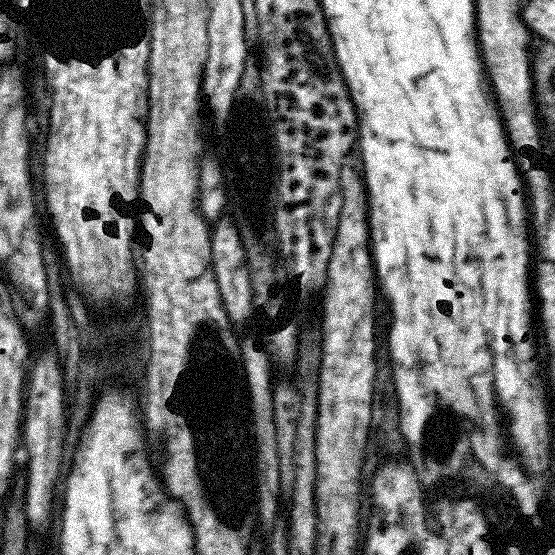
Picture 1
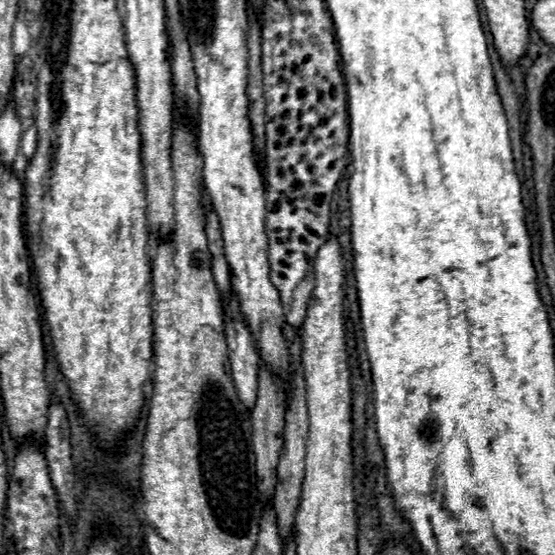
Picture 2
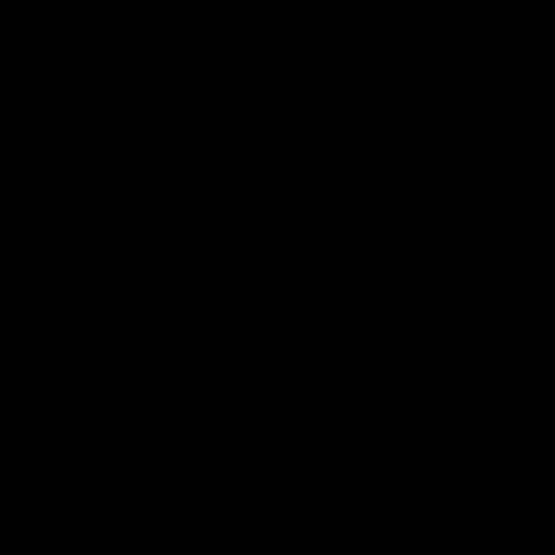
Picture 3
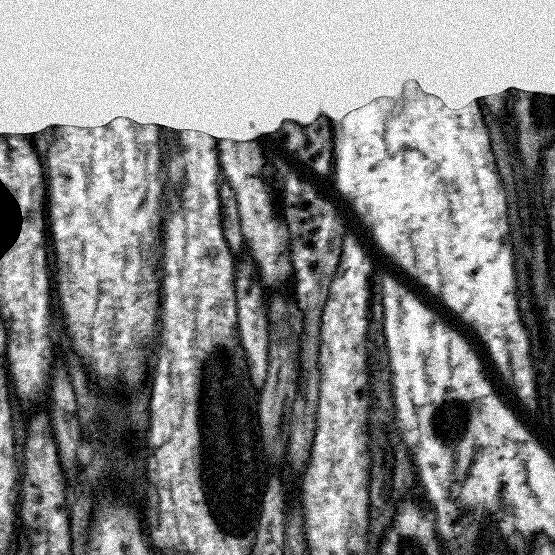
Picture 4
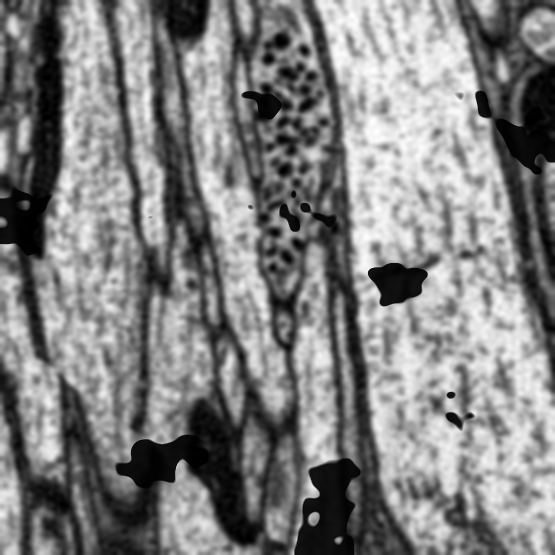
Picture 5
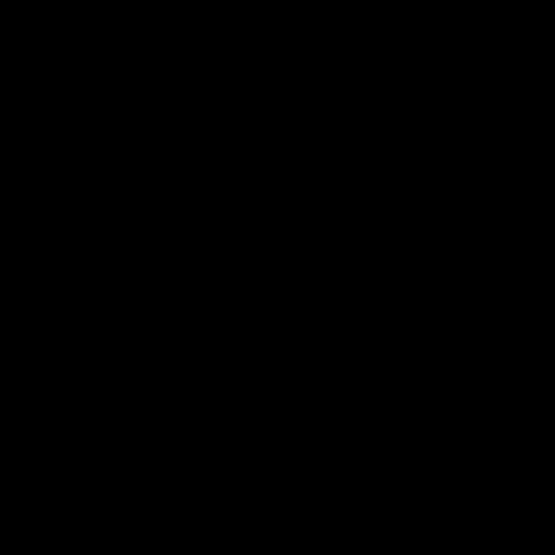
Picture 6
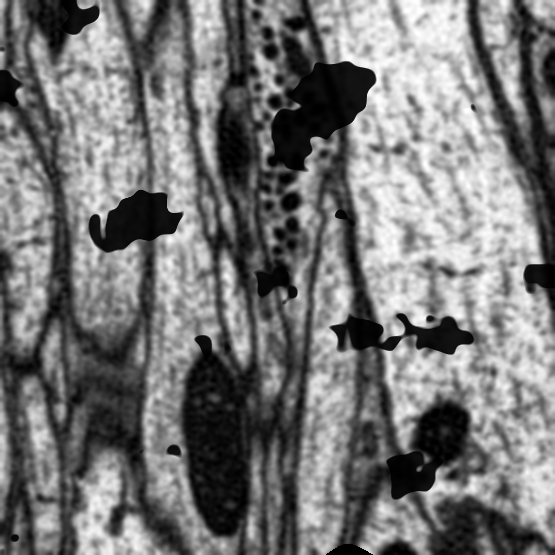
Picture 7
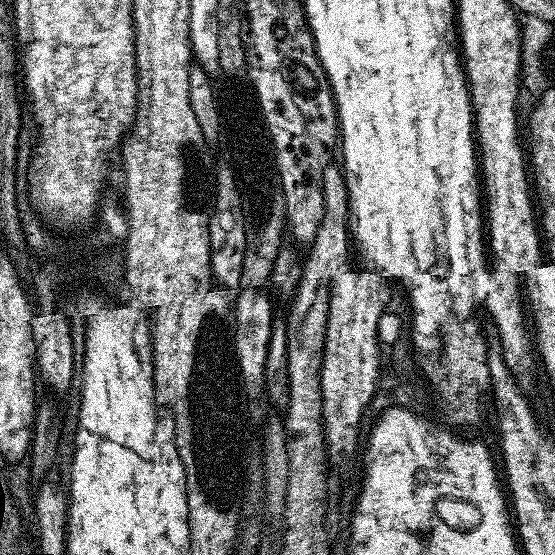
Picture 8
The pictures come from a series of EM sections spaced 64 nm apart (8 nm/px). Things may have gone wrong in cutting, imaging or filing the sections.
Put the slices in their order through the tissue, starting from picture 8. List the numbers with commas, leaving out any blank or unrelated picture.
8, 1, 7, 4, 2, 5

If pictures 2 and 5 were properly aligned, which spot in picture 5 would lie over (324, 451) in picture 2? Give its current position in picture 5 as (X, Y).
(315, 446)

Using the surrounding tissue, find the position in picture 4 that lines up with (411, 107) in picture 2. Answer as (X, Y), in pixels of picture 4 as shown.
(394, 125)

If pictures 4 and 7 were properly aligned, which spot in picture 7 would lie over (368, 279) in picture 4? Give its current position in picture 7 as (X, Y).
(348, 285)

